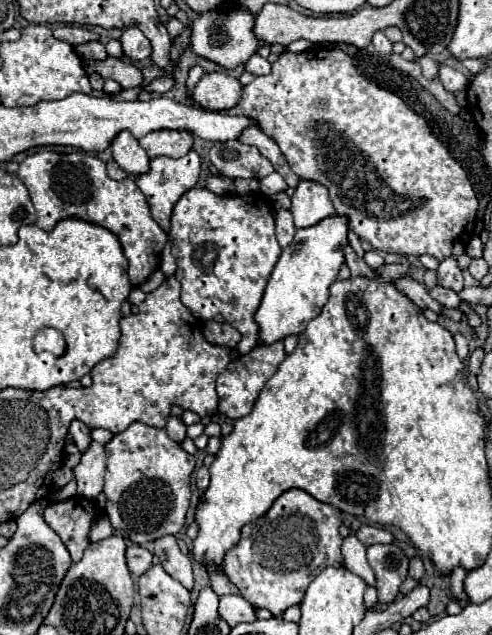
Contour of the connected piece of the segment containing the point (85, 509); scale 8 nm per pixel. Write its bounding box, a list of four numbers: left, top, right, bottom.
[45,496,99,562]

